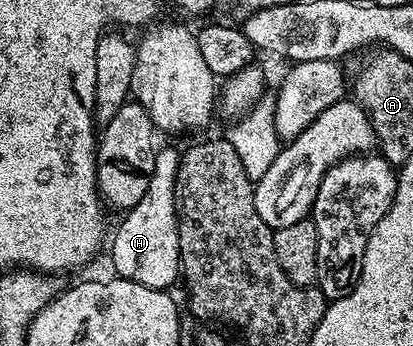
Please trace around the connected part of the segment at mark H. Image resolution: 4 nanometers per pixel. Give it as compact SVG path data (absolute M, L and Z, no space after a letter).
M167 146L158 151L155 156L155 167L148 180L148 187L145 189L144 196L141 197L136 206L128 209L122 216L123 223L115 230L115 239L110 239L109 253L116 264L116 272L118 277L136 282L137 284L145 284L145 288L153 288L154 290L167 290L174 284L175 278L180 277L181 267L179 265L179 218L175 214L175 177L177 176L177 168L179 167L178 149Z

